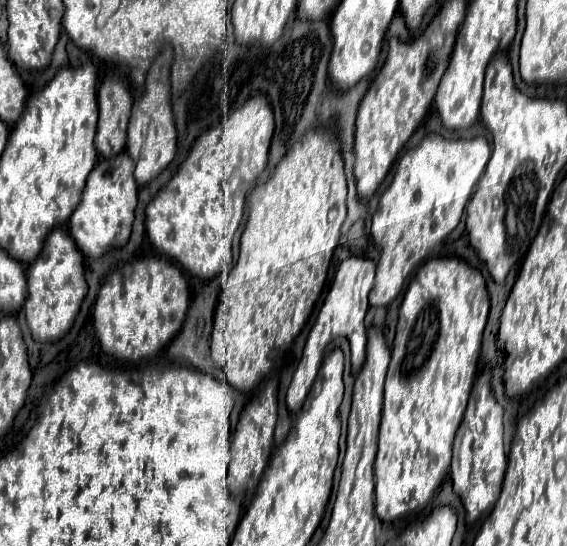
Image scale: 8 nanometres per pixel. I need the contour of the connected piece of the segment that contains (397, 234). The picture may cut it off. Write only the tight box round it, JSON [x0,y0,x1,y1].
[370,133,490,307]

